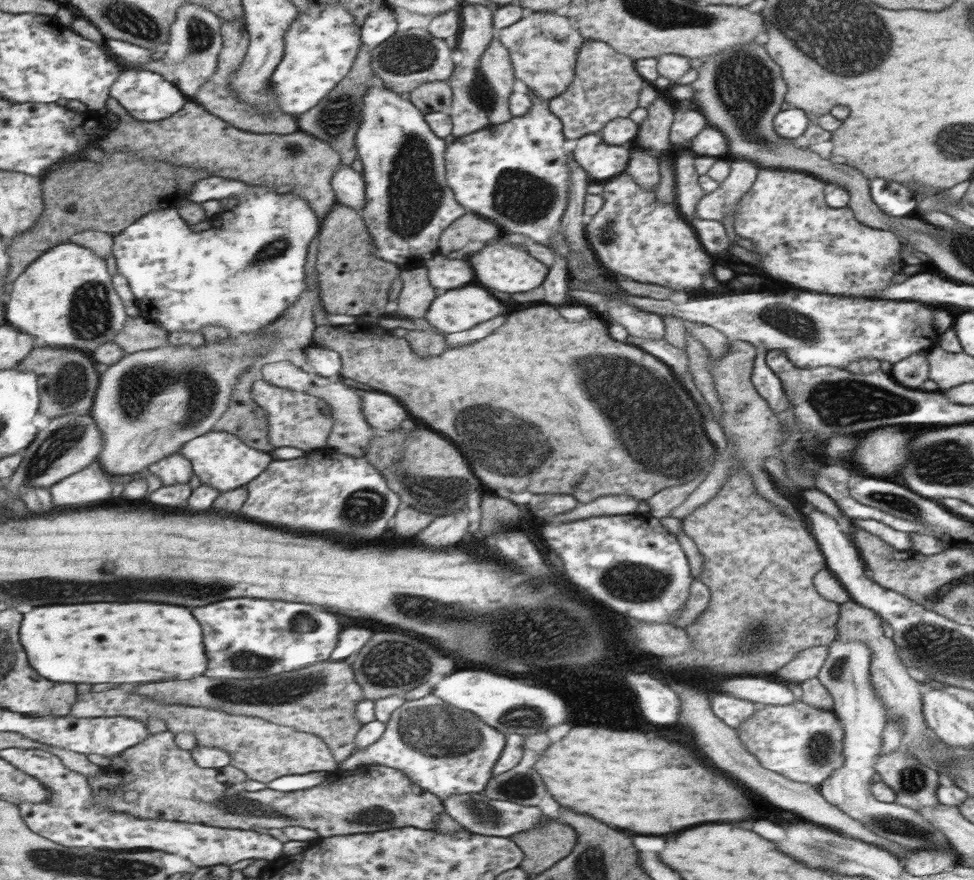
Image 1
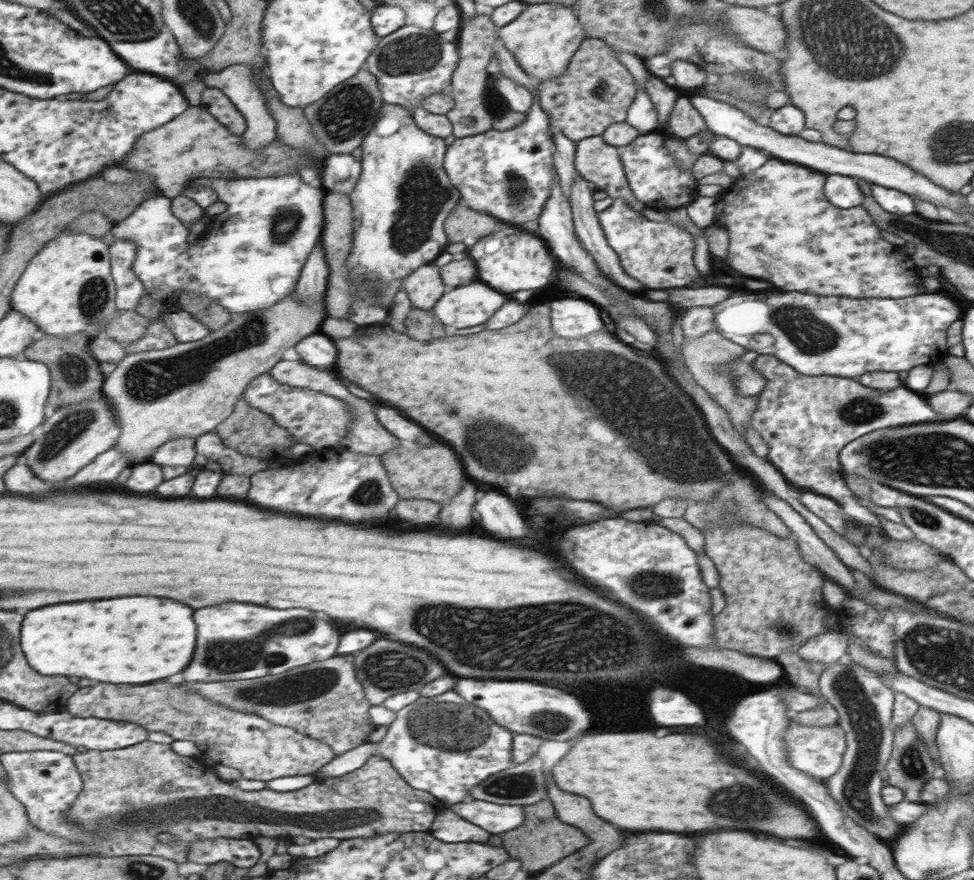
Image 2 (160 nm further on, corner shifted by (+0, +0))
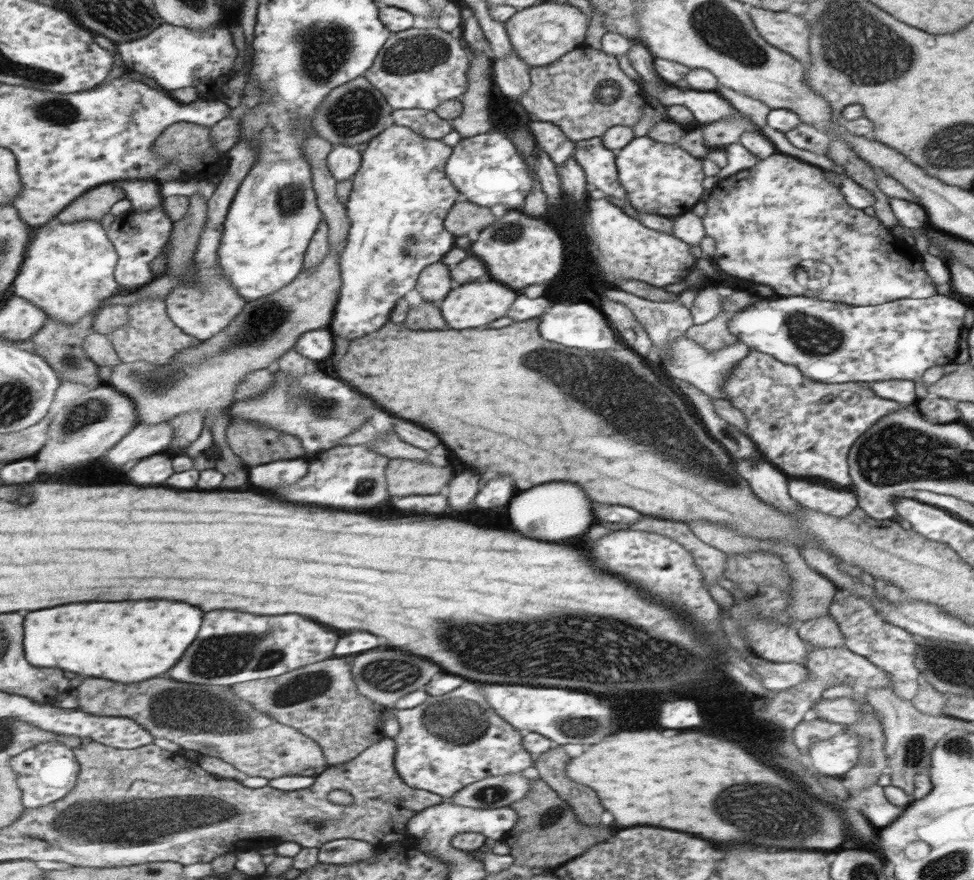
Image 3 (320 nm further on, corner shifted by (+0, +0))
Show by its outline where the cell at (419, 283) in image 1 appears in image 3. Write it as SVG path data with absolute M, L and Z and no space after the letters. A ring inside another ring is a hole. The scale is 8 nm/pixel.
M431 264L431 268L422 271L419 275L419 282L416 284L415 300L419 300L417 296L421 294L421 300L441 300L451 290L451 280L447 265Z

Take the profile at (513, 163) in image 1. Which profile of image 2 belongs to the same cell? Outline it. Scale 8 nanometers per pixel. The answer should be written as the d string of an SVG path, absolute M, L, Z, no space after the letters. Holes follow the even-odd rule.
M496 42L493 53L501 74L529 90L532 105L524 114L525 119L509 130L491 129L455 139L447 149L447 160L442 160L442 167L447 168L446 175L451 176L450 184L455 184L458 189L460 204L491 214L499 222L521 226L541 216L550 196L550 184L554 183L556 176L553 167L553 134L556 130L550 126L547 113L538 103L539 80L528 75L503 44Z

